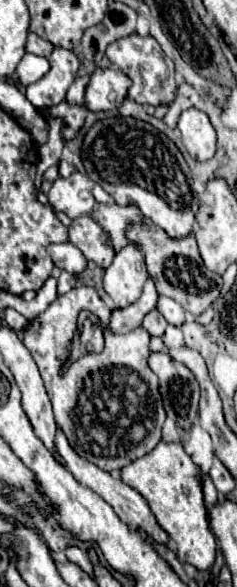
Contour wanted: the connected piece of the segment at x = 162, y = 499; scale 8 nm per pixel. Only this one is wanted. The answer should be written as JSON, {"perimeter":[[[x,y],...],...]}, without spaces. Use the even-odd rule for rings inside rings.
{"perimeter":[[[158,443],[156,449],[122,471],[122,481],[134,487],[140,495],[144,495],[150,503],[152,513],[160,527],[170,535],[176,547],[176,555],[196,569],[208,569],[216,557],[216,539],[208,525],[208,513],[204,505],[202,485],[200,485],[200,469],[192,463],[190,455],[184,453],[180,443]]]}

